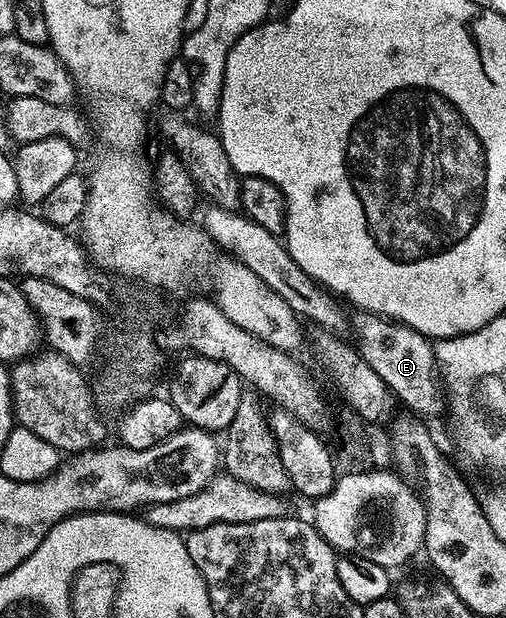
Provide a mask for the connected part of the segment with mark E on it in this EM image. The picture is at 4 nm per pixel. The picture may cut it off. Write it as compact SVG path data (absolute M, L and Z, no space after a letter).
M368 312L356 313L356 318L350 319L349 326L355 329L353 345L359 354L385 380L396 399L399 398L408 406L410 413L415 416L435 414L445 404L441 395L441 386L437 381L435 351L432 343L421 332L409 328L404 322L396 322L381 314Z

